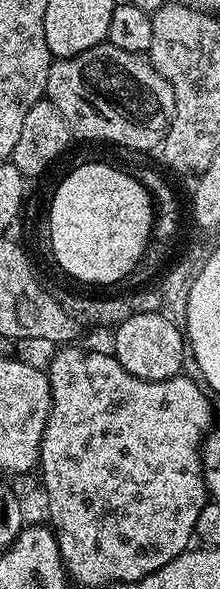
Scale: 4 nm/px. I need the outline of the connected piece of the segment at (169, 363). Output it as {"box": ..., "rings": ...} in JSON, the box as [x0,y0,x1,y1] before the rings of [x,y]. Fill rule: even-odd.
{"box":[113,310,189,381],"rings":[[[157,310],[137,313],[114,328],[113,354],[133,377],[141,377],[141,381],[165,381],[184,370],[183,358],[188,358],[189,344],[184,328],[173,325],[162,310]]]}

